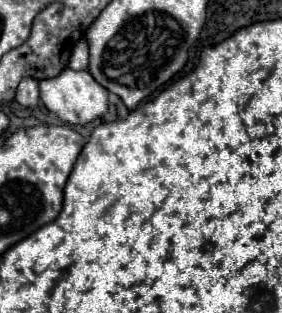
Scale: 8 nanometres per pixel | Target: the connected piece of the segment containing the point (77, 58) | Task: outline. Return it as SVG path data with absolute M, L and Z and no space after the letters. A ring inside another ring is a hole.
M81 38L75 44L71 60L69 60L69 68L73 68L73 70L89 70L89 42L87 42L87 38Z

